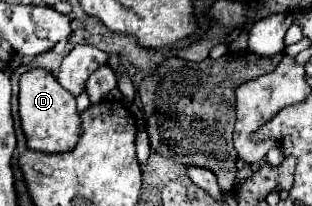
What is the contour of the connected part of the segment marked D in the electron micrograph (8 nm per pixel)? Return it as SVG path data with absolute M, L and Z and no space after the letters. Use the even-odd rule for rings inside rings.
M29 69L19 81L19 115L27 135L27 147L45 153L63 153L77 145L81 137L81 117L77 111L75 97L57 83L55 75L47 69Z

